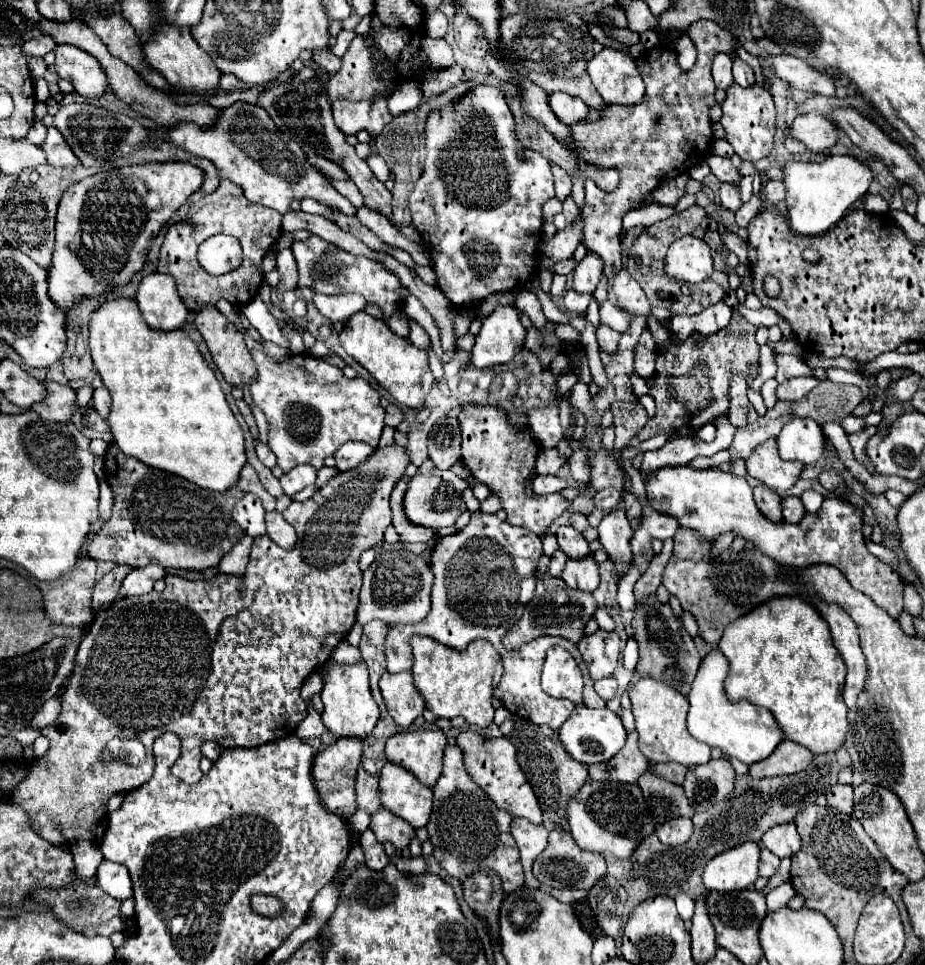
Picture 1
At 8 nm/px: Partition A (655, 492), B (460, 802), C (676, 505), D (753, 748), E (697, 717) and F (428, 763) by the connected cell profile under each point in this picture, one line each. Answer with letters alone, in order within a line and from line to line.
A C
B
D E
F

